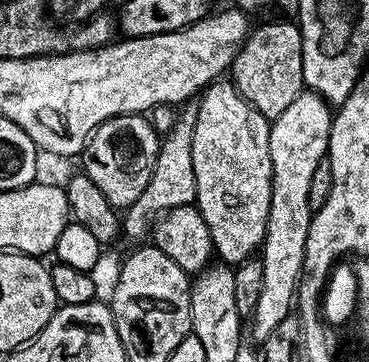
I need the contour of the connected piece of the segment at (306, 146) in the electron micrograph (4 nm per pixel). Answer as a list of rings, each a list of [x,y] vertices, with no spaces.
[[[317,92],[300,93],[278,118],[271,121],[270,162],[272,163],[272,197],[270,218],[262,249],[262,290],[258,294],[256,308],[252,311],[252,336],[263,342],[282,322],[293,315],[296,290],[300,287],[300,271],[306,250],[306,238],[313,213],[310,210],[310,181],[320,160],[328,154],[328,139],[332,129],[334,112],[328,101]]]

